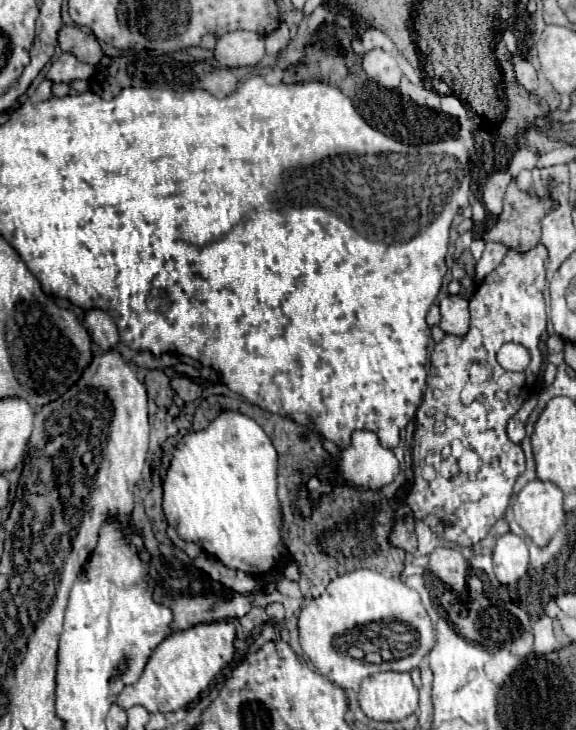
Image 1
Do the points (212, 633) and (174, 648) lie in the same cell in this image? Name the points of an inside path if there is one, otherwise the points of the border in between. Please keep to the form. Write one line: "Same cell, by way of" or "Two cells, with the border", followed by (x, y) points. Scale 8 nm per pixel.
Same cell, by way of (195, 640)

